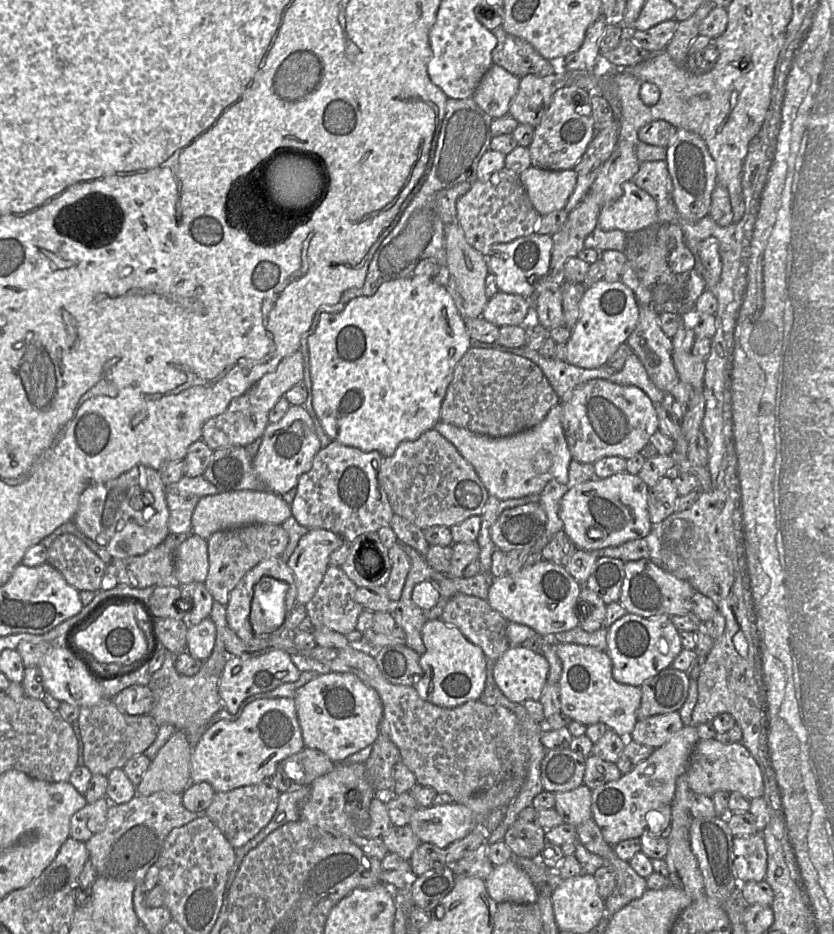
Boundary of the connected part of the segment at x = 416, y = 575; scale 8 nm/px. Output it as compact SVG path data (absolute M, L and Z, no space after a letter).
M402 544L402 547L409 557L410 571L407 575L400 599L393 604L391 613L394 617L396 627L402 628L405 633L405 645L419 655L422 655L426 651L421 633L423 625L429 620L440 619L446 603L456 594L466 594L487 600L493 577L491 573L479 572L470 578L453 578L432 569L427 564L425 558L414 548L406 544Z

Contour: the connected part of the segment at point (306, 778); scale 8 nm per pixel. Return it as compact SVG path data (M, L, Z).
M304 747L283 762L286 775L297 785L310 785L317 777L330 772L335 763L322 751Z

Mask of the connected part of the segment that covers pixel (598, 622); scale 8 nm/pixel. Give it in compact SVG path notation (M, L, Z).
M582 587L576 604L579 626L586 632L604 627L606 604L588 587Z

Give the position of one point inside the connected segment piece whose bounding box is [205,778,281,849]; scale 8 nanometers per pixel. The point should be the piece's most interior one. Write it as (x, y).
(240, 814)

